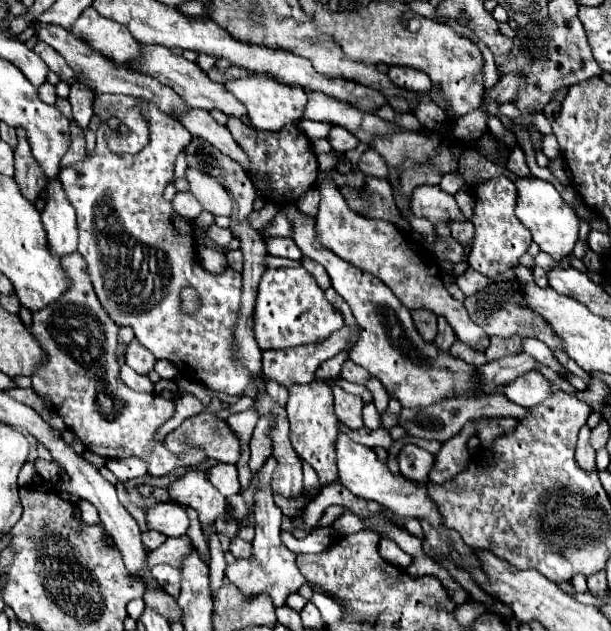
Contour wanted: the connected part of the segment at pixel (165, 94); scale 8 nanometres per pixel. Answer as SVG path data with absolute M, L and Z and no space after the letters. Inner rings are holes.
M45 25L41 29L37 29L37 37L41 41L45 41L47 45L51 45L59 55L65 57L65 61L69 63L69 67L75 71L75 77L85 83L93 93L123 93L123 95L133 95L133 97L141 97L151 101L153 105L157 105L161 111L165 111L169 117L173 117L173 113L177 113L177 109L187 109L189 105L185 105L185 101L169 87L165 87L163 83L159 83L155 77L149 77L145 73L137 73L131 69L117 69L113 67L105 57L101 57L99 53L91 51L81 39L75 39L67 29L57 27L57 25Z

